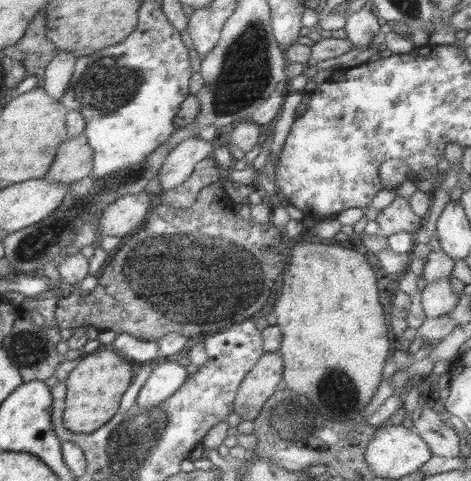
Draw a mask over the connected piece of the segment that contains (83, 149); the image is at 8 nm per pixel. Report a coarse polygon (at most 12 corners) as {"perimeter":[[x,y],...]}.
{"perimeter":[[83,132],[59,146],[48,181],[70,185],[92,174]]}

